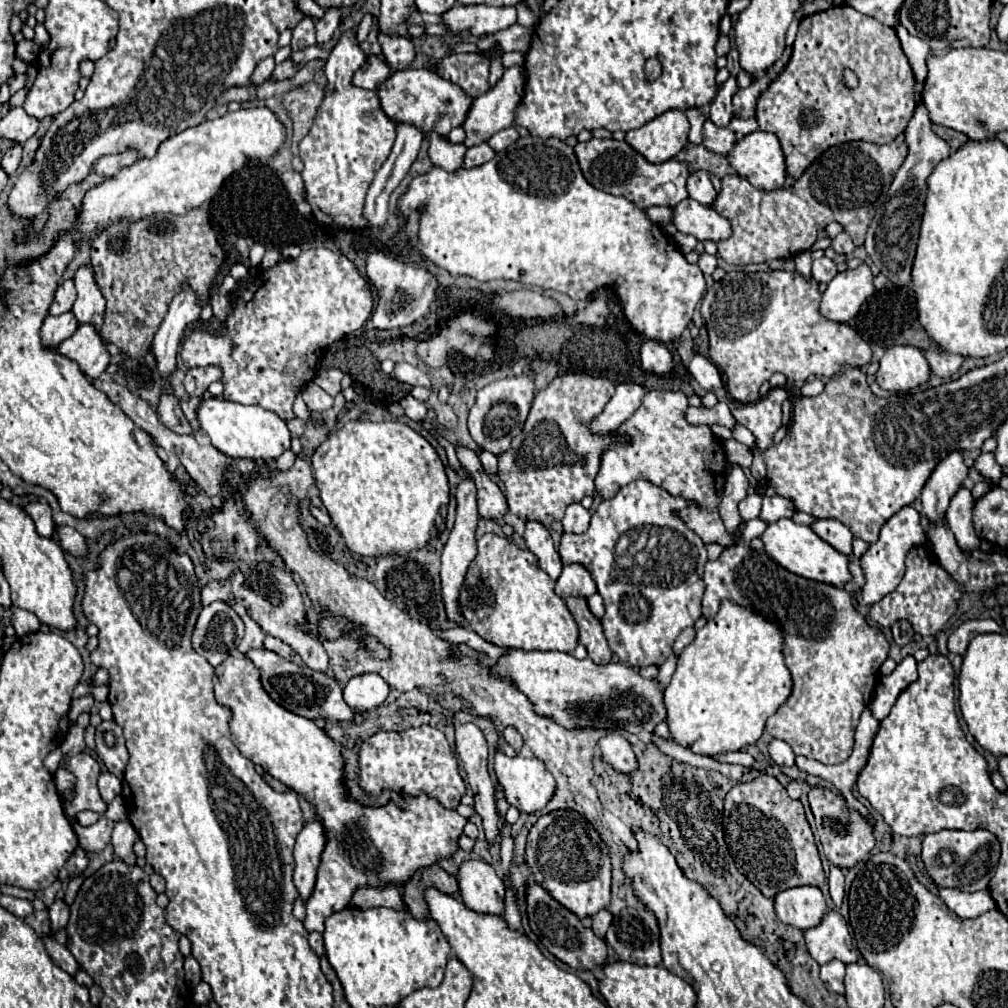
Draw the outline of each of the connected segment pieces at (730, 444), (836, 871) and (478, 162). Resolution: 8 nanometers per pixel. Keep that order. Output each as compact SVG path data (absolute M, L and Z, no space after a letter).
M724 440L724 452L732 464L738 464L742 468L748 468L752 464L752 450L736 440Z
M830 868L830 876L828 876L828 884L830 884L830 896L834 900L836 906L842 906L844 900L844 872L840 868Z
M484 142L484 144L478 144L474 148L468 148L466 152L466 158L464 158L464 168L476 168L476 166L482 166L486 164L488 160L492 160L496 156L496 152Z

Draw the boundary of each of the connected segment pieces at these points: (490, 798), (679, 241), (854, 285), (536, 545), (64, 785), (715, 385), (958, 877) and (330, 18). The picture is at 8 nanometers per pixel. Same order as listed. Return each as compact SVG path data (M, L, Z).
M460 724L456 728L456 752L464 762L468 772L468 784L474 790L476 812L484 820L484 830L488 842L498 834L496 828L496 804L494 804L494 786L486 770L488 746L482 732L474 724Z
M677 232L673 236L673 238L680 252L682 252L682 254L685 254L685 255L693 251L696 244L698 243L698 240L694 238L694 236L689 234L684 234L681 232Z
M866 262L850 272L838 272L822 294L820 312L828 320L848 322L874 294L874 274Z
M530 522L530 524L526 524L524 540L526 540L526 548L538 558L540 568L552 580L558 580L558 576L562 572L562 562L560 562L560 556L558 556L556 548L554 548L550 532L542 524Z
M60 764L60 768L56 770L54 778L56 778L56 788L58 788L60 792L64 792L64 790L68 790L68 788L74 788L74 776L70 776L70 772L62 768L62 764Z
M694 354L694 358L688 362L688 372L704 390L718 390L722 386L722 376L718 368L708 362L702 354Z
M942 830L928 834L922 840L922 862L930 880L940 888L958 888L964 892L986 890L990 878L994 876L994 868L998 866L998 840L994 840L994 836L986 830Z
M330 8L324 14L324 18L316 20L316 42L318 44L328 42L334 36L338 24L340 24L340 10L338 8Z

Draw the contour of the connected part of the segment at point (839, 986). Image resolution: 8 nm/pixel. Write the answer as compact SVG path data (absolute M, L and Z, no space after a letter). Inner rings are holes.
M832 960L820 966L820 980L826 984L826 988L844 994L844 968L846 964L842 964L840 960Z

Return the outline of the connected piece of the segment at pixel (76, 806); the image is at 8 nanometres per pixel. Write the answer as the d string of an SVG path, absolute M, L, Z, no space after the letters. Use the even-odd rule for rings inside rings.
M80 752L78 756L72 756L68 760L66 768L76 776L76 798L66 806L66 814L74 816L82 810L104 814L108 804L104 802L96 786L100 764L88 752Z

